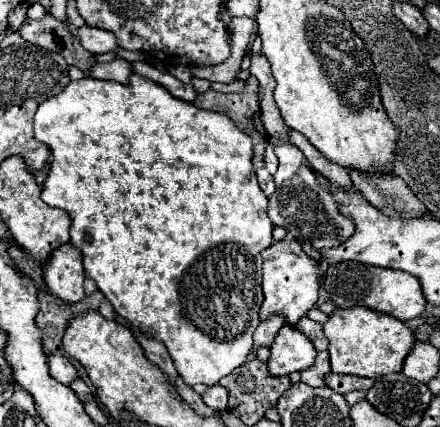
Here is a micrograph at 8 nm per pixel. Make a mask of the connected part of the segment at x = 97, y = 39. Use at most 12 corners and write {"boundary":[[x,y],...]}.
{"boundary":[[78,29],[82,47],[90,53],[106,53],[118,47],[108,31]]}

